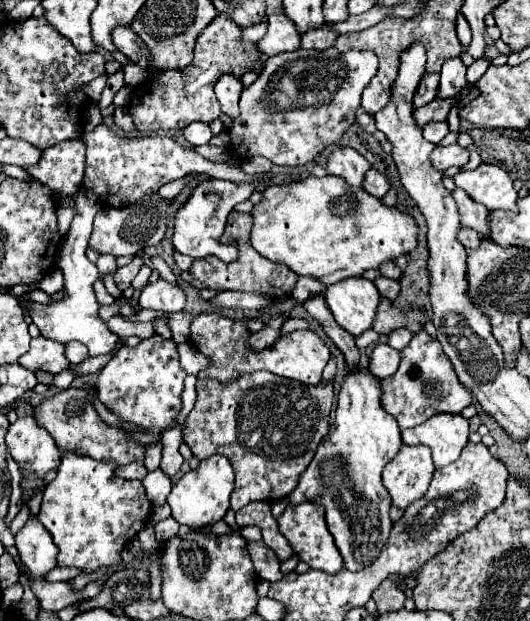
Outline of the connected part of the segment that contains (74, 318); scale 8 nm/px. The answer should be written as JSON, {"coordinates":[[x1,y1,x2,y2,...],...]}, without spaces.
{"coordinates":[[79,189,75,205,77,205,77,215,75,215,75,219,73,219,73,223,71,223,71,227,65,235,63,245,61,245,63,259,61,259,61,253,59,253,59,263,61,263,61,269,63,269,63,275,65,275,67,297,59,303,53,303,53,305,31,303,29,305,29,315,31,315,33,323,39,327,43,337,59,341,59,343,73,341,73,339,81,341,89,349,89,357,95,357,95,355,111,353,115,349,119,337,113,335,107,329,107,323,97,317,99,303,97,303,95,293,93,293,93,283,99,277,99,271,97,271,95,263,91,263,85,257,85,249,87,249,87,243,89,243,89,237,91,237,91,231,93,231,93,217,99,211,97,197,91,189]]}

